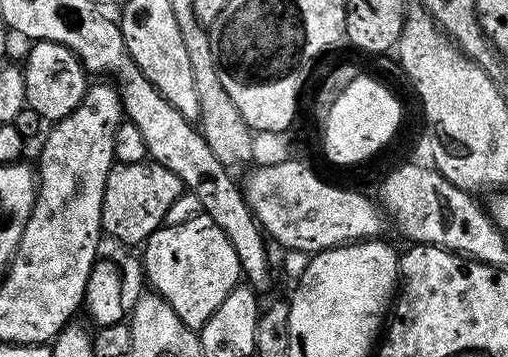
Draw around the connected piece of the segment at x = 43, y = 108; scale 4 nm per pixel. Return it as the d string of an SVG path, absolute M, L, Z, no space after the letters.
M41 39L28 47L31 48L27 51L27 63L22 64L27 90L26 106L33 108L44 121L61 120L81 105L89 86L89 72L65 45Z

